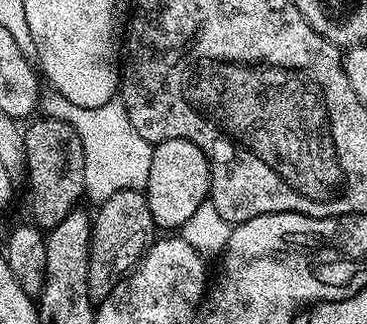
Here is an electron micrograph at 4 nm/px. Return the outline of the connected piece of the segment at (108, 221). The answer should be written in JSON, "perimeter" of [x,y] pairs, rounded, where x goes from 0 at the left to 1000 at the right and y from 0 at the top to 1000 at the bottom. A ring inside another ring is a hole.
{"perimeter":[[[330,586],[267,630],[251,667],[251,731],[240,762],[240,904],[253,932],[286,926],[428,738],[431,707],[390,590]]]}

